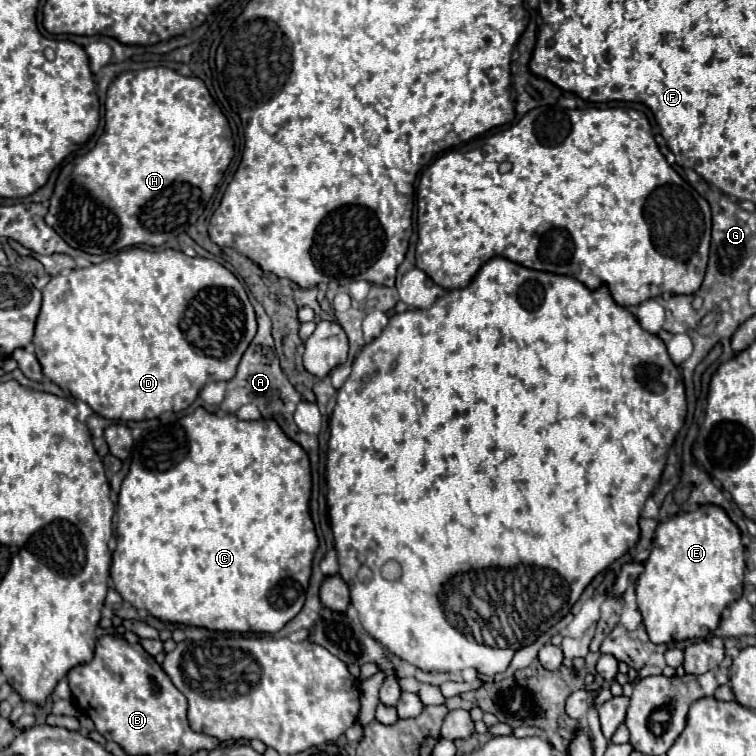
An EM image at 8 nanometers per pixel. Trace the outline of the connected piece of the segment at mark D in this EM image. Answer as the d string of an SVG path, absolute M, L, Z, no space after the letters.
M128 248L122 250L112 258L92 264L88 268L80 270L66 270L58 276L54 276L42 290L42 310L36 322L36 334L34 334L34 346L36 346L36 358L42 366L42 372L46 378L50 378L60 388L68 390L74 398L86 402L94 414L106 418L106 420L152 420L158 418L162 412L180 412L186 410L200 394L200 390L210 382L228 382L234 378L238 362L246 348L250 346L252 338L256 334L256 316L254 308L248 300L248 294L244 286L238 282L238 278L226 270L216 260L208 258L190 258L184 252L178 250L160 250L160 252L142 250L142 248Z

